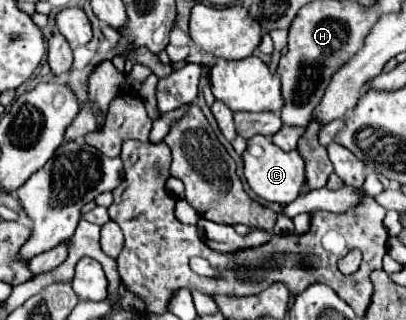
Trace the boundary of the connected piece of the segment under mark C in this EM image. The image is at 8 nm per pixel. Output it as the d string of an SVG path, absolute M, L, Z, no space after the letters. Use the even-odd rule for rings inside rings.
M252 137L248 141L248 149L242 155L244 159L244 175L248 185L256 195L260 195L266 201L276 201L280 205L292 203L304 189L306 185L306 169L304 169L304 159L300 153L294 151L282 151L278 145L272 143L268 137Z

